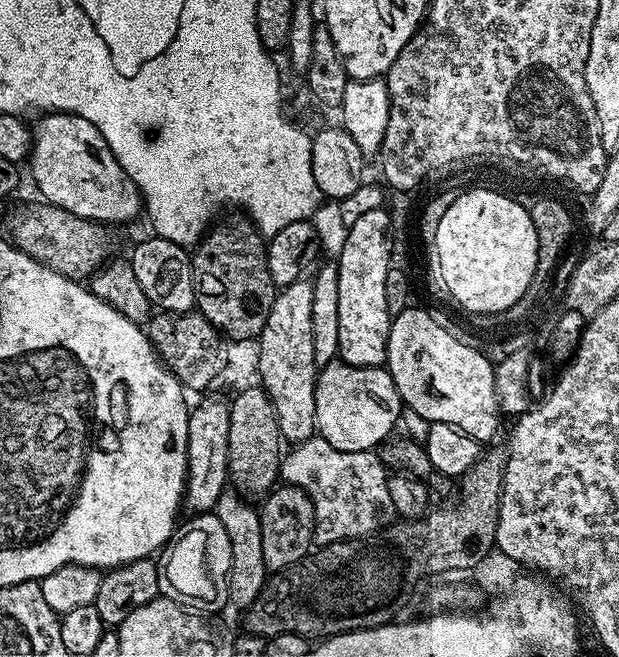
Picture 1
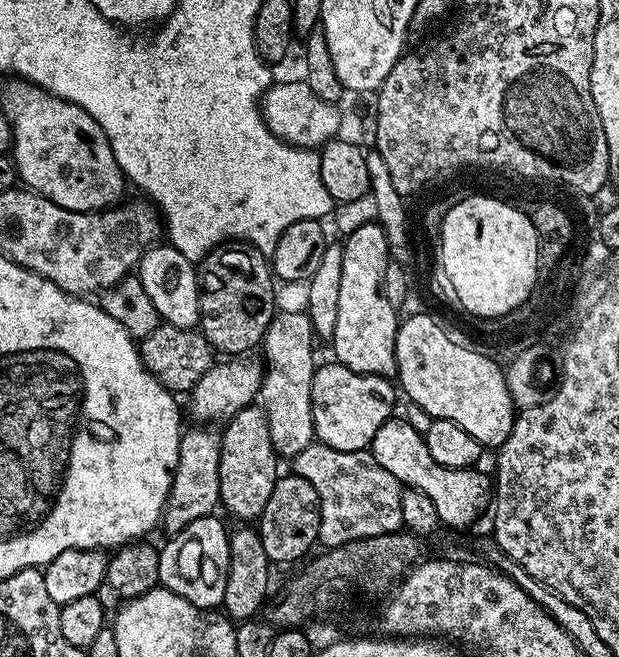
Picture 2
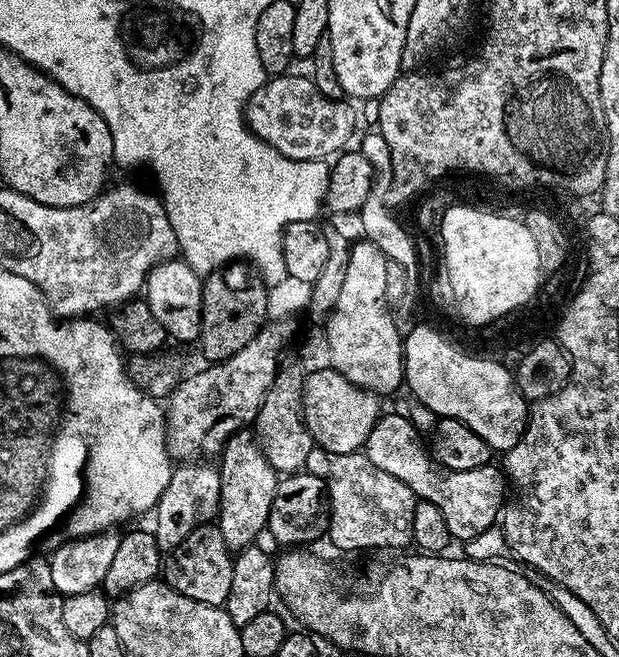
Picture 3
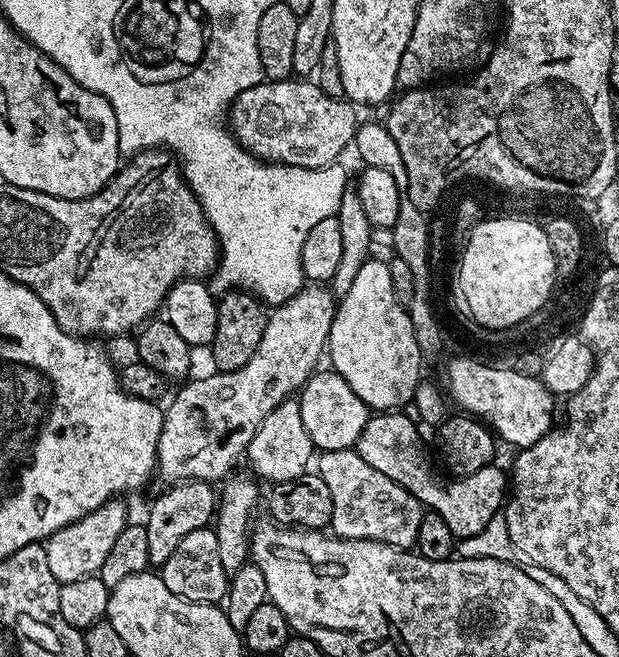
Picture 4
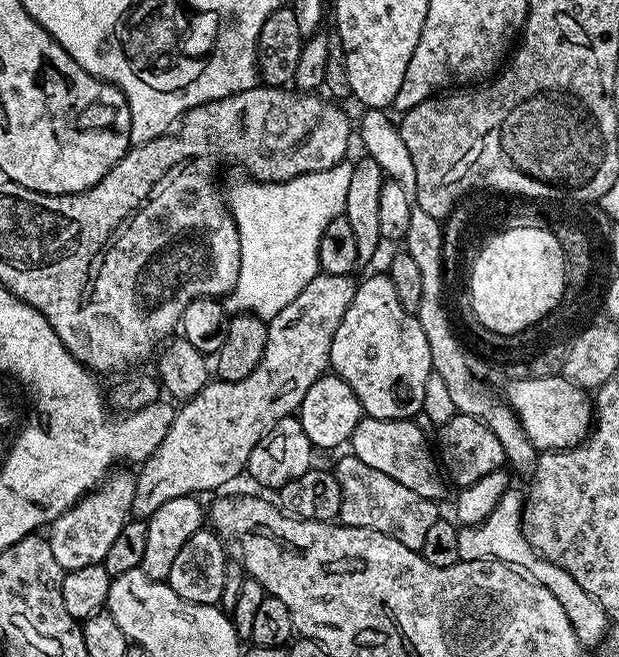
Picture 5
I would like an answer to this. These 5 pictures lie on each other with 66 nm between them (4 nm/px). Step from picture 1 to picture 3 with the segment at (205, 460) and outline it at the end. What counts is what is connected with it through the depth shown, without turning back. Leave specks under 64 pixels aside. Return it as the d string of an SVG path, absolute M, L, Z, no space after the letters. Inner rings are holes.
M184 462L173 467L170 482L158 498L154 509L156 528L154 535L162 550L178 547L194 530L215 521L220 512L220 470L215 463Z

